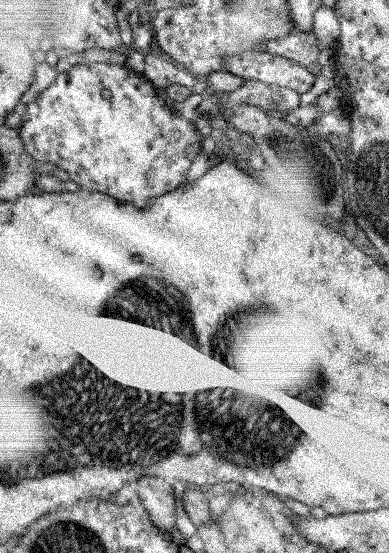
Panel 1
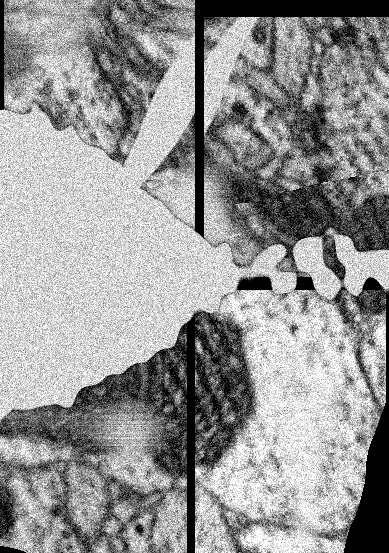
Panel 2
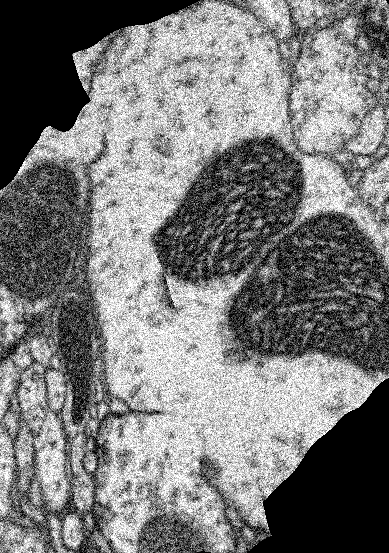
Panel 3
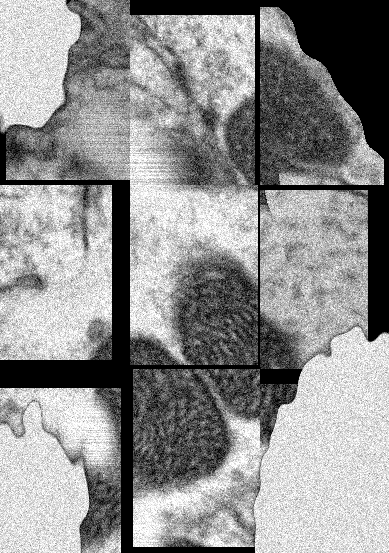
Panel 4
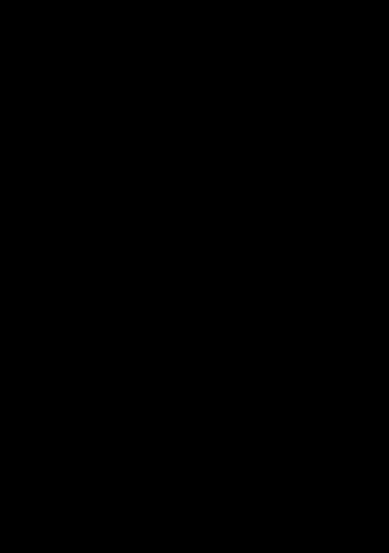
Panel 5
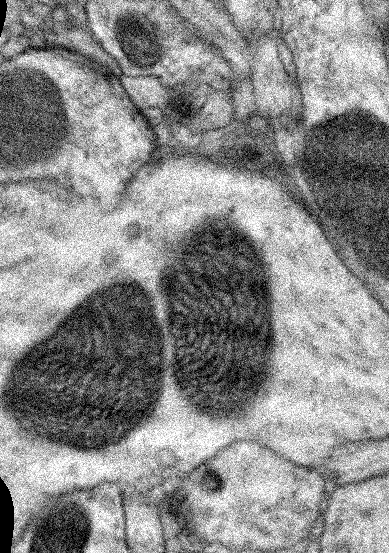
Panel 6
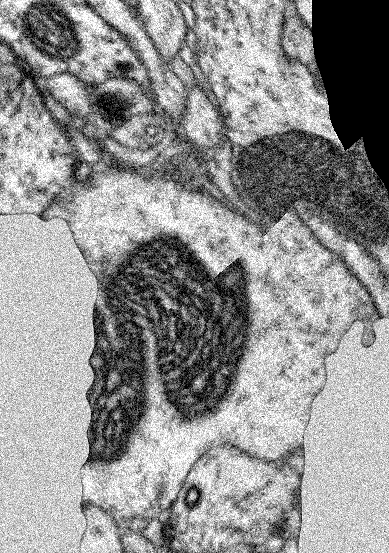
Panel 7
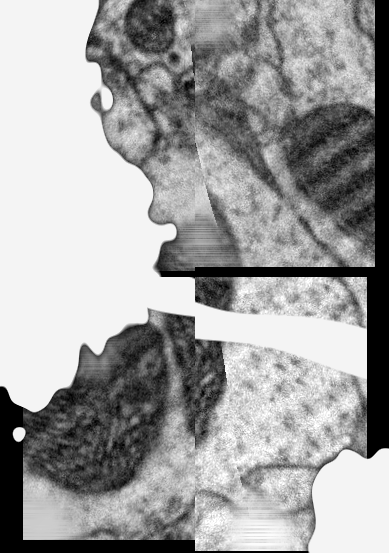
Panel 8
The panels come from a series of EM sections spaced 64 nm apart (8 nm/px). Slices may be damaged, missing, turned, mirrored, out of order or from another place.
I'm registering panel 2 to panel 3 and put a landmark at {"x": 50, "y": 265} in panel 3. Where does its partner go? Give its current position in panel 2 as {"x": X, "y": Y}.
{"x": 362, "y": 238}

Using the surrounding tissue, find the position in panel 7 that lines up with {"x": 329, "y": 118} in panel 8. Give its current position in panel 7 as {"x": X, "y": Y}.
{"x": 278, "y": 146}

